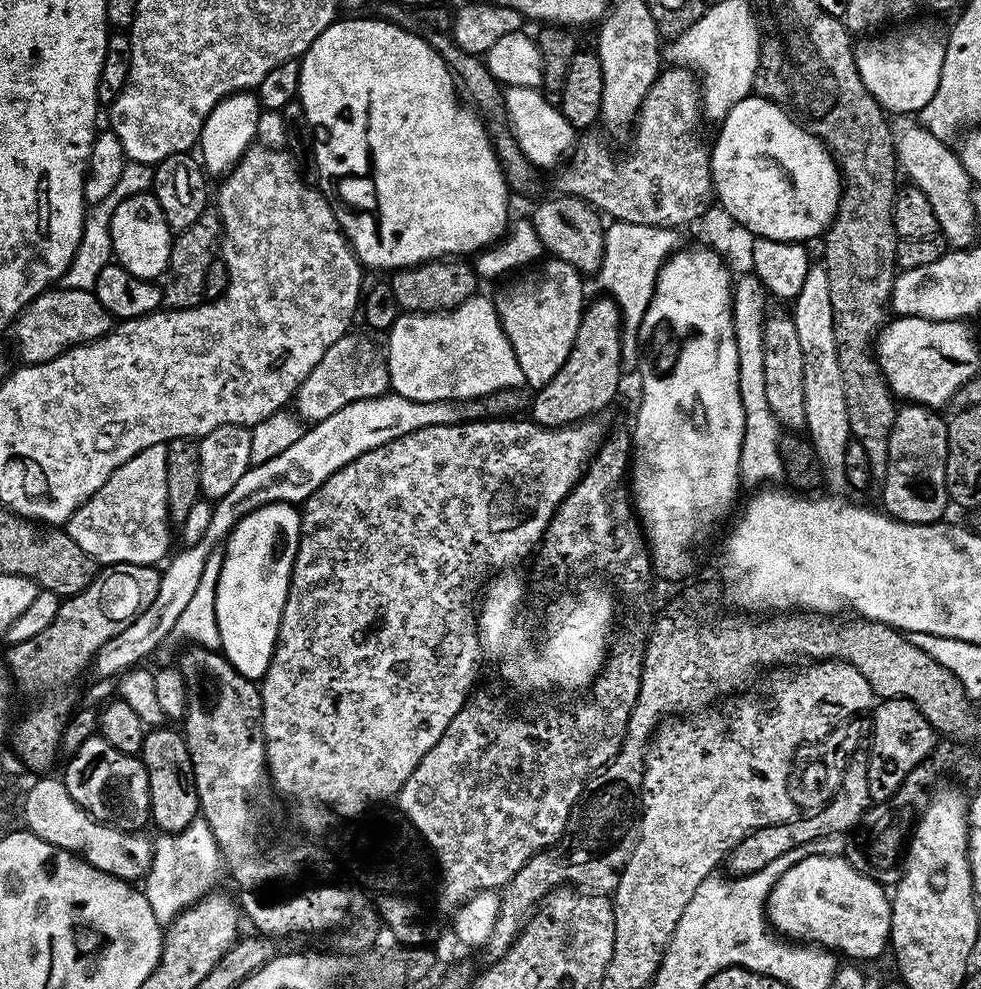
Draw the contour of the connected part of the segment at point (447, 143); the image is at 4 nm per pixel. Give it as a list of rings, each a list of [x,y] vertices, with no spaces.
[[[337,18],[332,25],[309,46],[303,54],[300,63],[300,87],[298,101],[303,108],[303,119],[312,127],[312,140],[316,143],[316,168],[320,171],[319,191],[323,192],[328,200],[336,221],[340,223],[341,230],[348,237],[349,244],[365,269],[411,268],[413,264],[423,264],[426,260],[441,258],[464,258],[475,254],[495,244],[504,235],[509,227],[508,196],[510,189],[508,181],[504,178],[504,171],[492,139],[484,129],[483,119],[471,107],[463,108],[456,101],[458,84],[454,79],[448,63],[428,45],[423,35],[408,32],[396,24],[390,24],[383,18],[376,20],[344,20]]]

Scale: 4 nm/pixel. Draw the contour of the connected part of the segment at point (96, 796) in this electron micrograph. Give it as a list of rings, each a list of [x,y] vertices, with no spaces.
[[[97,734],[82,742],[67,763],[62,773],[66,790],[70,798],[74,798],[74,802],[93,818],[125,832],[135,832],[143,829],[144,823],[149,823],[152,814],[150,784],[146,766],[139,755],[122,754],[122,750],[114,750],[110,742]]]

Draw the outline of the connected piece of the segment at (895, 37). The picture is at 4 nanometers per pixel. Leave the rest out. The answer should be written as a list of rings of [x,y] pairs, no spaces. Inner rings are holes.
[[[916,24],[905,32],[872,34],[855,45],[856,69],[870,94],[885,113],[919,114],[938,89],[943,58],[946,57],[946,36],[928,24]]]

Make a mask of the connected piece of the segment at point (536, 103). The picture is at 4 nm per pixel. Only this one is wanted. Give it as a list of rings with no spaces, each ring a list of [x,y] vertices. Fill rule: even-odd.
[[[505,87],[503,93],[508,127],[511,128],[522,154],[526,154],[526,158],[530,158],[530,162],[540,170],[545,170],[544,168],[551,164],[559,165],[571,153],[578,139],[577,129],[573,128],[570,122],[566,122],[559,107],[553,101],[551,104],[540,88]]]

